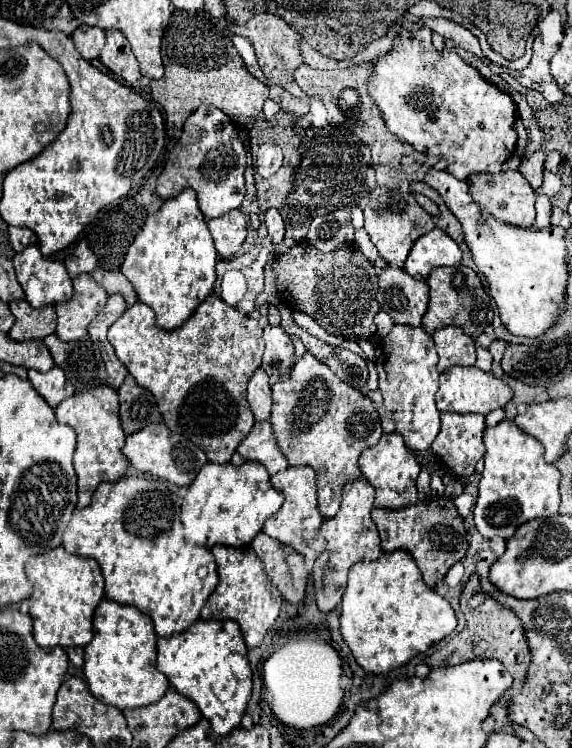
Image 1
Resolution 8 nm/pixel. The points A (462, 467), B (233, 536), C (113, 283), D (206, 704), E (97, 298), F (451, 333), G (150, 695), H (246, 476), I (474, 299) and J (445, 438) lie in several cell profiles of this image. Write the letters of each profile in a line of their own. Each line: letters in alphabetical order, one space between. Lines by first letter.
A J
B H
C
D
E
F
G
I

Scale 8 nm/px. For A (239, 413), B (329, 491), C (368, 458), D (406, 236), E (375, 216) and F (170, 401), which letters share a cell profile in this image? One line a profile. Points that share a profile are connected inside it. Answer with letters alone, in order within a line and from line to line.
A F
B
C
D E

